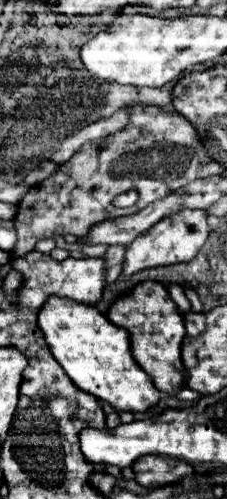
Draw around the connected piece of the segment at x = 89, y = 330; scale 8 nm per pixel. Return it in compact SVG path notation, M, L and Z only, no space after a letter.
M50 296L38 314L38 322L54 358L82 392L88 392L100 402L106 402L122 412L146 412L158 404L160 392L132 356L130 332L112 324L98 312L98 308L70 298Z

